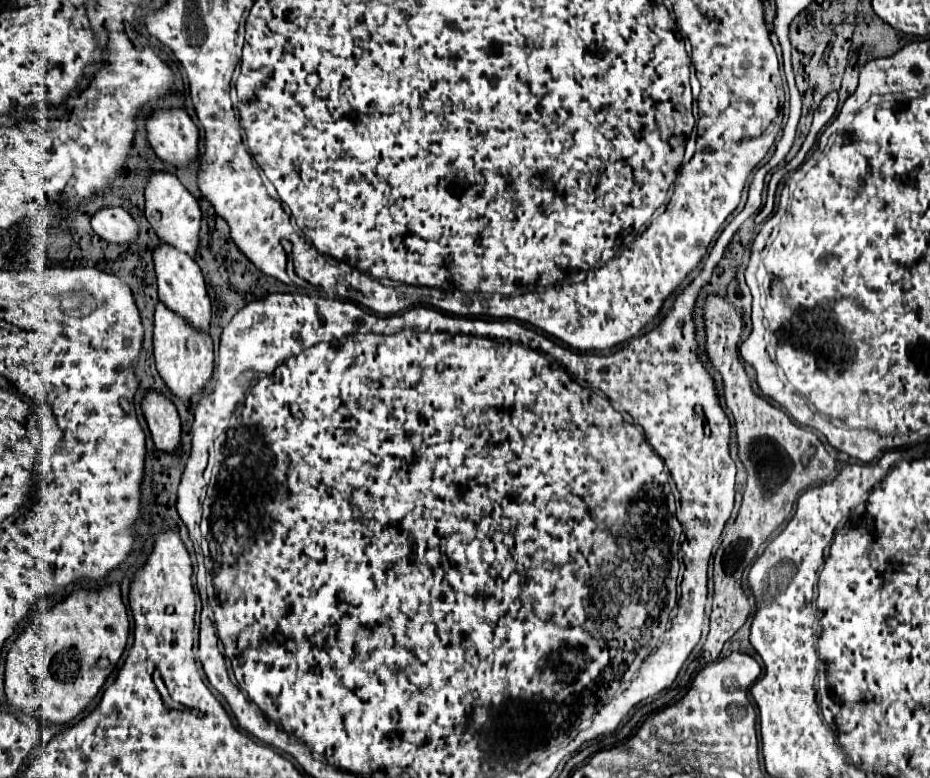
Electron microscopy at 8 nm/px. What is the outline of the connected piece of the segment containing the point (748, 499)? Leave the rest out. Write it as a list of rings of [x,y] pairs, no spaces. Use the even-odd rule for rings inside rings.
[[[711,293],[703,307],[705,319],[705,355],[723,377],[723,397],[727,409],[733,413],[737,429],[739,459],[747,469],[747,485],[743,503],[735,523],[725,531],[723,541],[713,559],[713,611],[711,631],[703,645],[703,661],[711,663],[719,657],[723,643],[731,639],[753,611],[749,591],[743,585],[743,571],[757,557],[759,547],[777,531],[789,515],[801,491],[823,485],[837,473],[837,459],[825,449],[819,437],[793,423],[779,407],[773,407],[751,389],[751,379],[745,365],[739,363],[739,339],[743,333],[743,315],[719,293]]]

